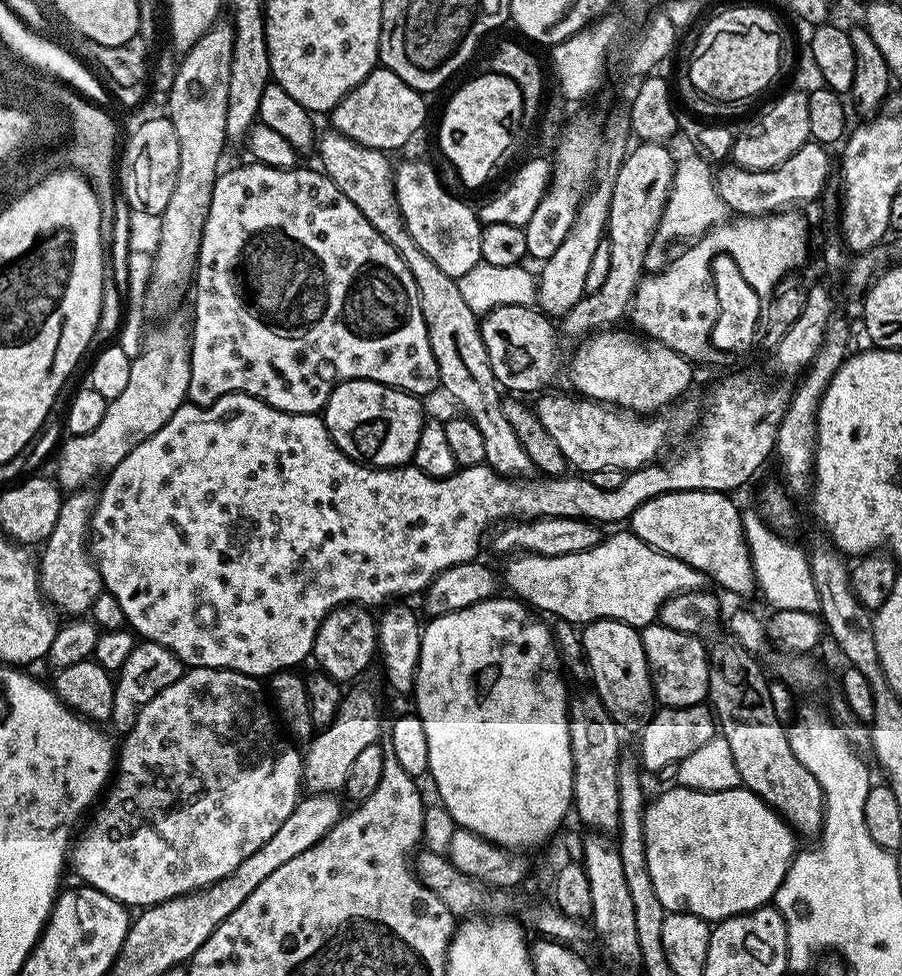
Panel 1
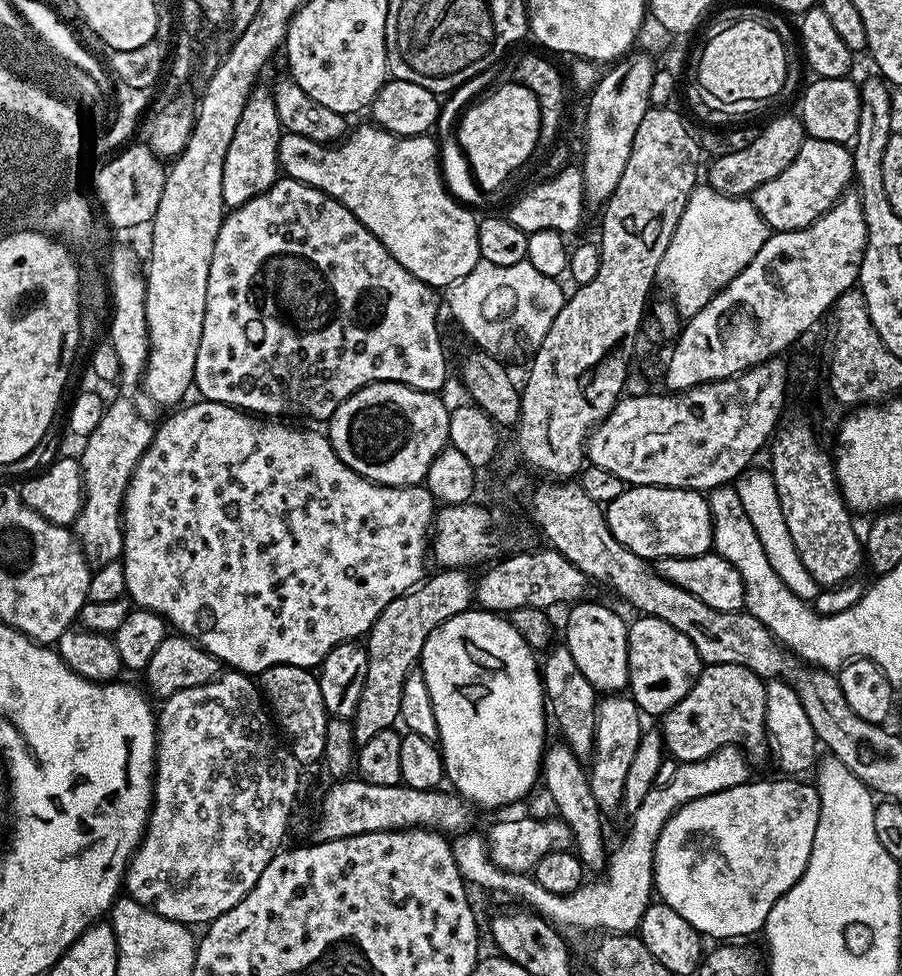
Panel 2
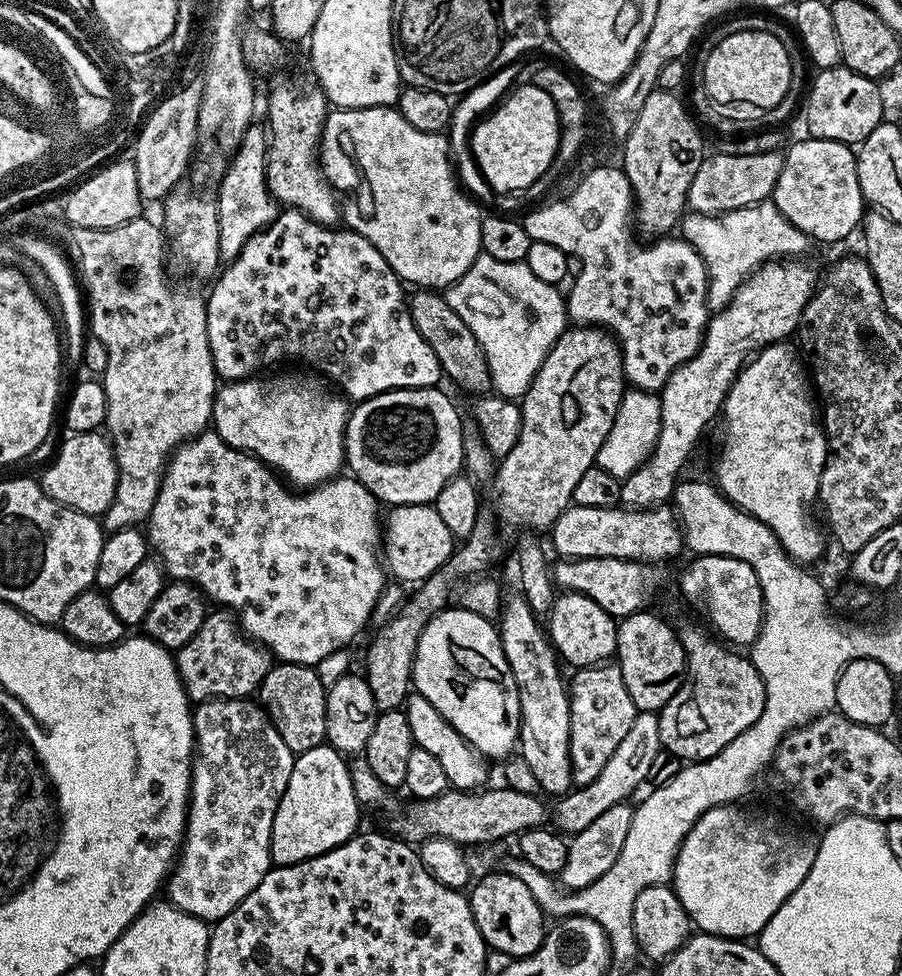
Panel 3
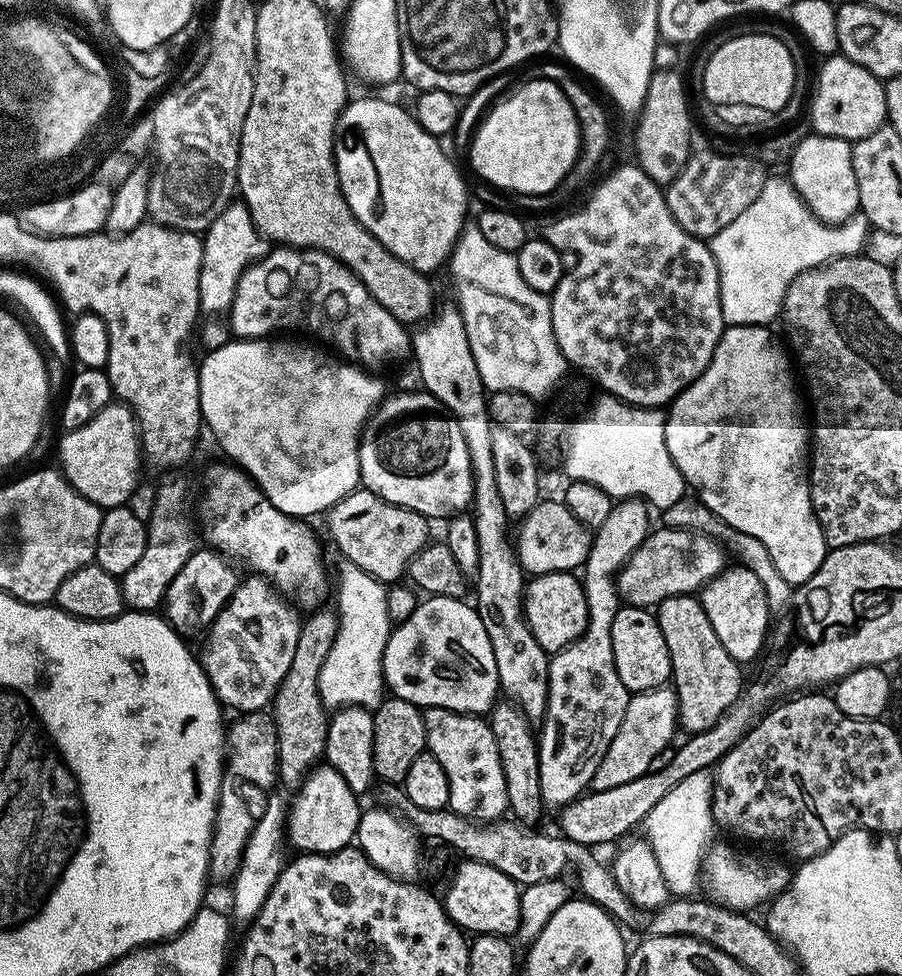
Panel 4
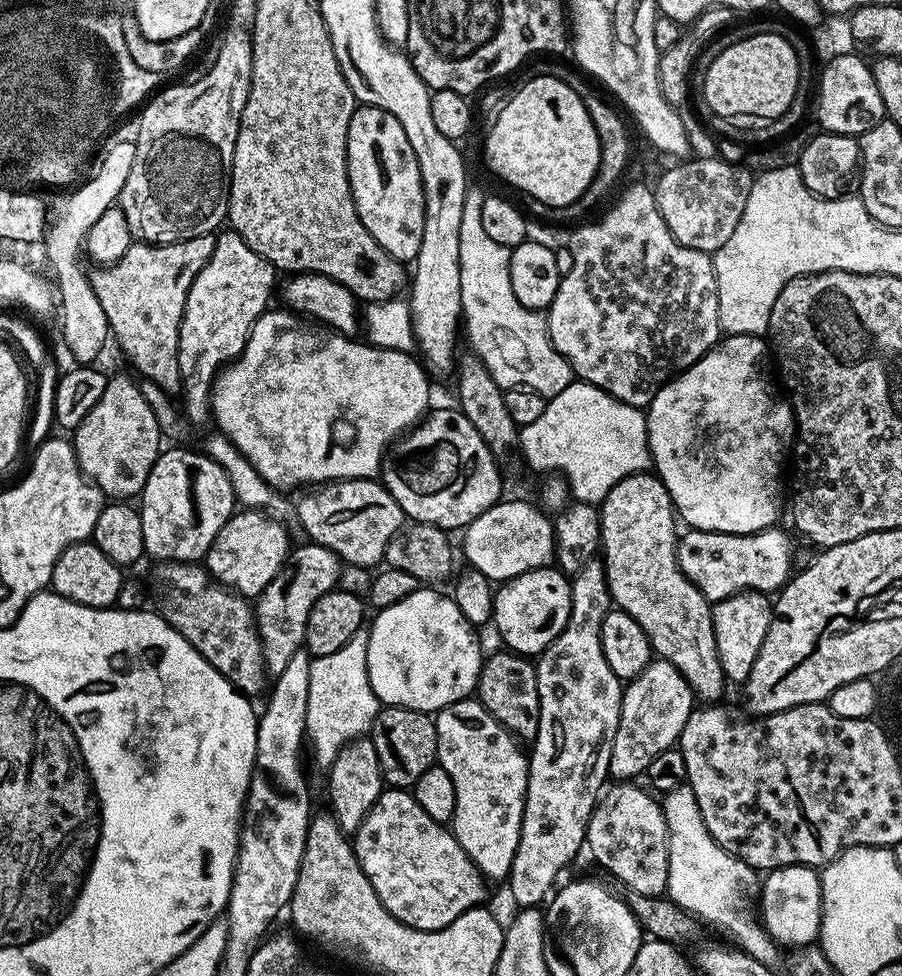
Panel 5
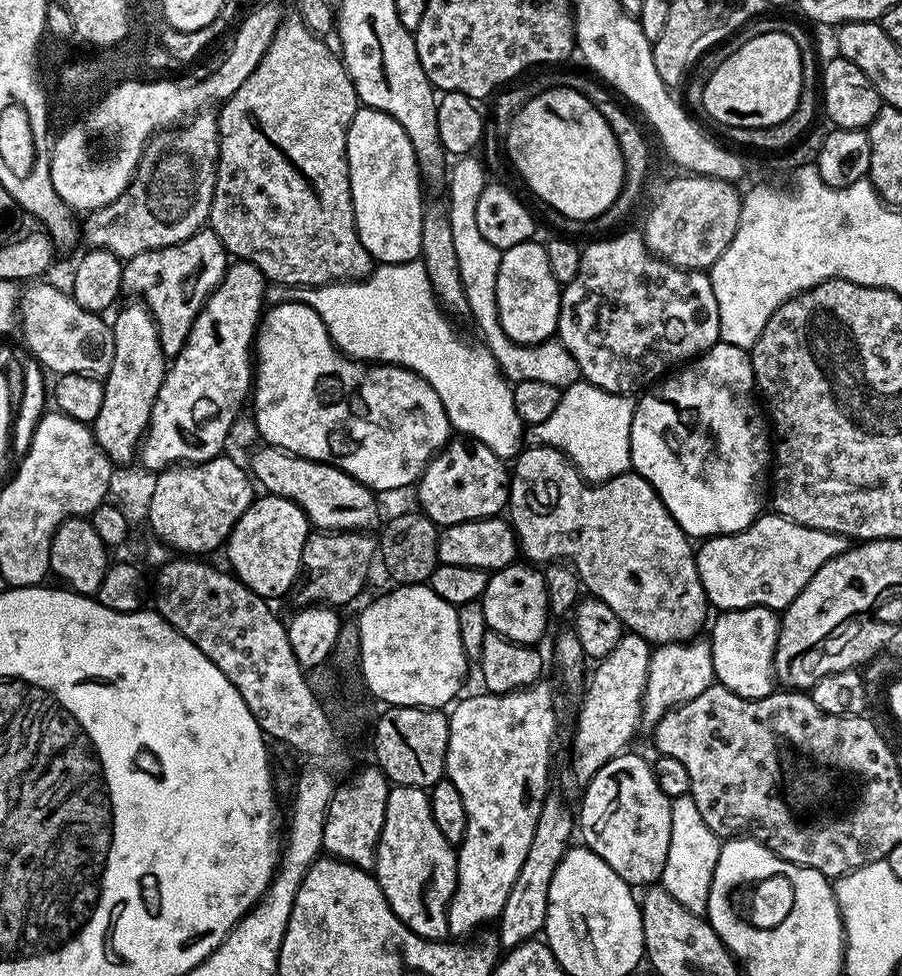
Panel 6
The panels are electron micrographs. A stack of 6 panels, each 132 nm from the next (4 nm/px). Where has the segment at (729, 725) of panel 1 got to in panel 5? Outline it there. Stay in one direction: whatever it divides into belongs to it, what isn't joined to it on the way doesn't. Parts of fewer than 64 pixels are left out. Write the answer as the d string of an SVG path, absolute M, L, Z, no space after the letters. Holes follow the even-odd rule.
M651 471L634 473L622 478L610 490L600 510L600 547L604 573L608 579L608 589L613 605L619 611L630 614L652 643L652 651L661 660L669 660L686 678L695 699L700 702L716 702L724 692L726 681L722 662L718 658L718 646L714 642L714 622L712 604L682 574L676 557L678 543L678 517L672 507L672 499L659 476Z

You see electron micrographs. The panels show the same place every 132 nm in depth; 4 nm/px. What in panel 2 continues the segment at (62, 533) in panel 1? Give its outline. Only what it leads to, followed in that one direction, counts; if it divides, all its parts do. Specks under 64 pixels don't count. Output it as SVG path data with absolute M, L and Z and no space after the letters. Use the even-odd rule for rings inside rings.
M116 400L105 407L102 414L102 422L94 426L94 430L83 441L84 449L78 453L80 461L80 473L84 479L84 501L80 512L76 516L74 535L79 542L84 557L88 559L93 569L106 566L110 562L120 560L124 554L124 495L128 489L130 478L152 441L154 424L151 424L142 413L136 409L132 400Z

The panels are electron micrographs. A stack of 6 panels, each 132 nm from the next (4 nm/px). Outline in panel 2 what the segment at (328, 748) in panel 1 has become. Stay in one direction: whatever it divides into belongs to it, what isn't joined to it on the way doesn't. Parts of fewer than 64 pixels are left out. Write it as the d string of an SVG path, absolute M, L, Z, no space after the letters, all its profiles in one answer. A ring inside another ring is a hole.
M459 568L433 571L409 592L403 592L372 624L366 634L368 661L366 662L366 686L362 686L362 698L358 698L358 710L352 715L352 729L357 745L370 742L374 734L393 727L399 721L402 706L402 686L406 674L417 667L426 638L434 634L436 627L458 614L469 611L474 604L474 580L467 571Z

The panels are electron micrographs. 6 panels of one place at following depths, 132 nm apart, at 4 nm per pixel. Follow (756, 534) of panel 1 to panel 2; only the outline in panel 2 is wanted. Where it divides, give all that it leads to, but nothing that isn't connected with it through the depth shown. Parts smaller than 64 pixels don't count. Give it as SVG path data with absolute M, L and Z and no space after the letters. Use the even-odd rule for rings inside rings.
M757 466L749 467L734 482L738 499L742 502L742 510L746 518L750 518L751 525L758 534L758 542L762 542L762 550L766 550L766 558L770 566L782 578L782 582L787 586L799 600L812 602L822 591L818 582L810 578L810 570L802 566L802 558L798 558L798 550L794 550L794 538L790 538L790 530L786 527L786 517L782 515L782 502L778 502L778 490L774 486L774 478L771 471L764 472Z

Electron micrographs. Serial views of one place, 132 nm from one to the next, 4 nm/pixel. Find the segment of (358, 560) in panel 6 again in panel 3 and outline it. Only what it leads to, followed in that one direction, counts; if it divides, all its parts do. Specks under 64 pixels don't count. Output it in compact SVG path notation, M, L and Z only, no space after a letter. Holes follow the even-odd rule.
M216 610L209 614L202 622L198 634L194 634L194 638L186 642L186 646L175 649L174 659L180 680L184 684L184 693L192 702L243 700L251 697L274 665L273 657L268 649L257 644L255 640L249 640L244 635L235 615L228 610Z

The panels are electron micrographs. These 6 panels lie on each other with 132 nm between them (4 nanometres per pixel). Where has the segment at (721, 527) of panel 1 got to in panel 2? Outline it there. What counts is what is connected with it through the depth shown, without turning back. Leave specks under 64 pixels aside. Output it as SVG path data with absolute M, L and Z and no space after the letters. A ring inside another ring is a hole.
M641 484L628 486L606 505L606 515L610 534L643 560L655 562L666 556L706 556L713 551L712 515L703 492Z

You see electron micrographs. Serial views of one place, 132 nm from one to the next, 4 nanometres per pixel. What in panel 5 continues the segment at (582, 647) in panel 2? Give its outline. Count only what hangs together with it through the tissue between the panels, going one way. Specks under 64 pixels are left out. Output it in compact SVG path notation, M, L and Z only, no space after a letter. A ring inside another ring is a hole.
M531 568L526 574L518 574L495 589L491 623L496 624L501 638L508 643L505 645L511 651L529 658L539 657L566 626L570 618L571 593L571 579L559 568Z

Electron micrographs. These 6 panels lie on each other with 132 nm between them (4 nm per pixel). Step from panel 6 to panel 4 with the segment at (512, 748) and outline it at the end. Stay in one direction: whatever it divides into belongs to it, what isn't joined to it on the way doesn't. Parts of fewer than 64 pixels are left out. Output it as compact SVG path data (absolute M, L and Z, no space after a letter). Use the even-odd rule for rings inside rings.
M445 708L423 709L426 726L426 748L442 762L450 782L448 807L462 814L467 820L495 822L508 812L506 778L498 758L498 746L487 719L467 712Z

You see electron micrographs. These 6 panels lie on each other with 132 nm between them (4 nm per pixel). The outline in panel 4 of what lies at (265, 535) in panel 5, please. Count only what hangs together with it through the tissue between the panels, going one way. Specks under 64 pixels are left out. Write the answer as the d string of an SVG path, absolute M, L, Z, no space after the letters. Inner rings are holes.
M197 547L192 557L186 562L186 566L182 566L182 570L178 570L178 574L174 574L174 582L170 582L164 595L162 615L168 625L178 635L185 638L196 636L200 631L201 635L205 630L211 628L212 623L216 620L216 615L224 609L226 602L230 602L234 590L240 584L242 576L236 571L238 571L237 565L227 556L217 552L215 548Z

